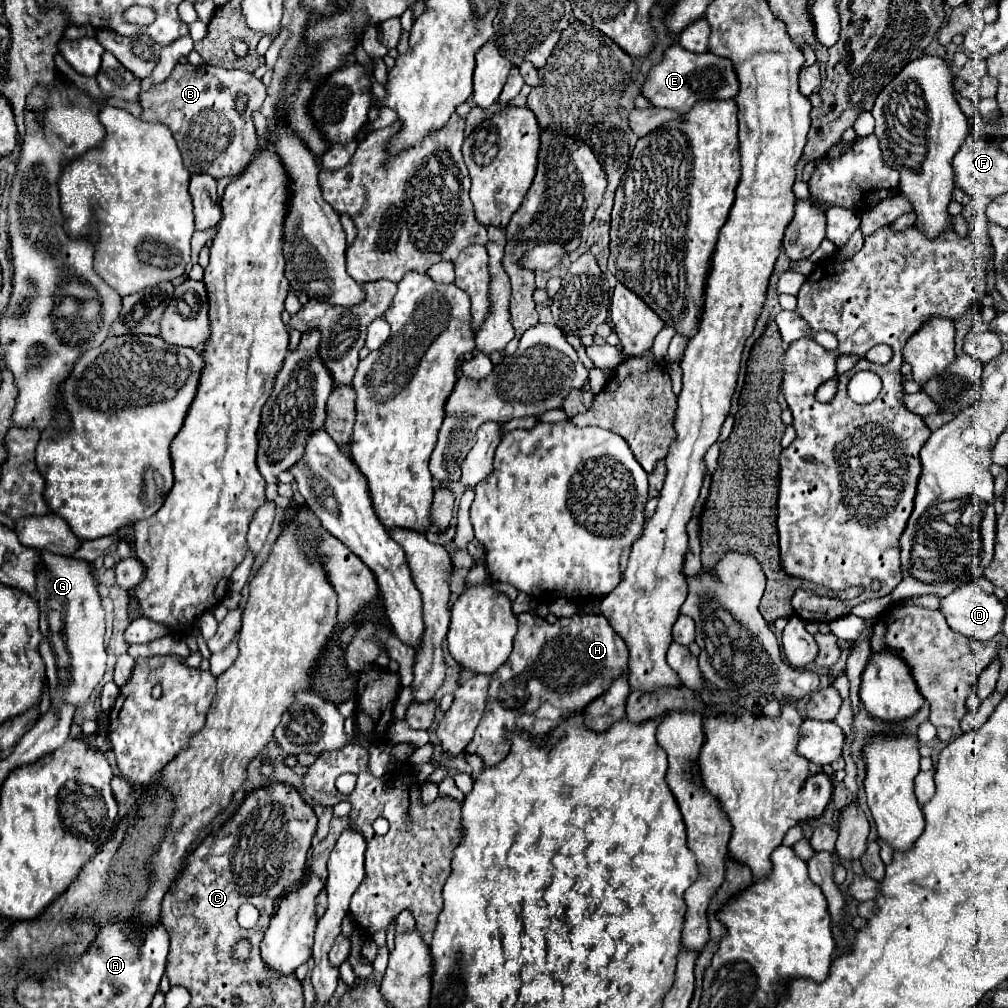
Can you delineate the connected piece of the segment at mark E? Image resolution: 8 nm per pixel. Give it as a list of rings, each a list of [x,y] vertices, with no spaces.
[[[672,44],[664,58],[652,66],[648,78],[642,84],[642,96],[656,108],[668,108],[678,114],[686,114],[698,100],[728,100],[736,98],[738,78],[728,58],[714,56],[710,52],[692,54],[678,44]]]

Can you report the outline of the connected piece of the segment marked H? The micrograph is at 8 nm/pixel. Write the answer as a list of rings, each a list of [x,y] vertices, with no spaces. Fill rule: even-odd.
[[[520,614],[514,650],[492,674],[484,718],[480,720],[466,754],[480,756],[486,766],[502,762],[510,750],[506,732],[546,736],[554,730],[554,726],[548,730],[536,728],[536,710],[540,704],[548,702],[560,708],[564,716],[574,714],[604,694],[610,688],[610,682],[624,676],[628,670],[626,662],[628,648],[602,614],[576,614],[558,618],[556,624],[548,624],[532,614]]]

